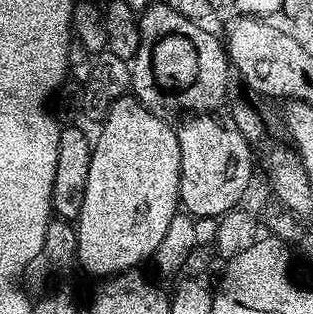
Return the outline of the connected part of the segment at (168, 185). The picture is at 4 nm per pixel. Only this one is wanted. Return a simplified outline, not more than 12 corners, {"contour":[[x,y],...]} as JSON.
{"contour":[[130,93],[93,139],[77,263],[150,260],[180,210],[181,149]]}

